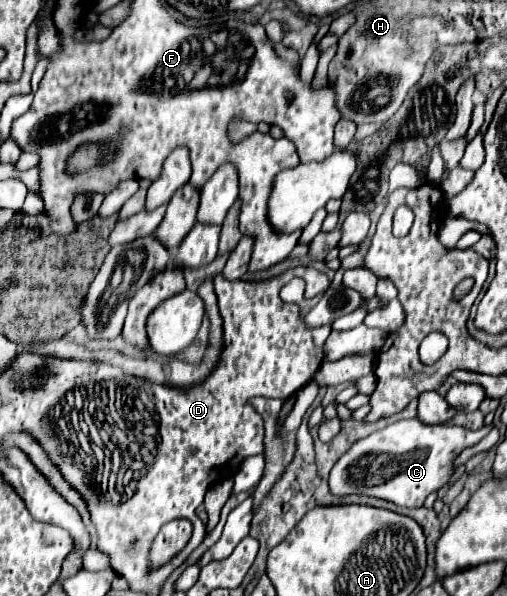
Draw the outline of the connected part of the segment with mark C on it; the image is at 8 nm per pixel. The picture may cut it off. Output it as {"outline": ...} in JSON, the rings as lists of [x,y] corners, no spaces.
{"outline":[[[401,419],[357,441],[329,475],[333,495],[371,495],[401,507],[423,507],[427,495],[439,491],[455,473],[455,459],[463,449],[479,443],[489,429],[473,431],[461,425],[427,425],[419,419]]]}

